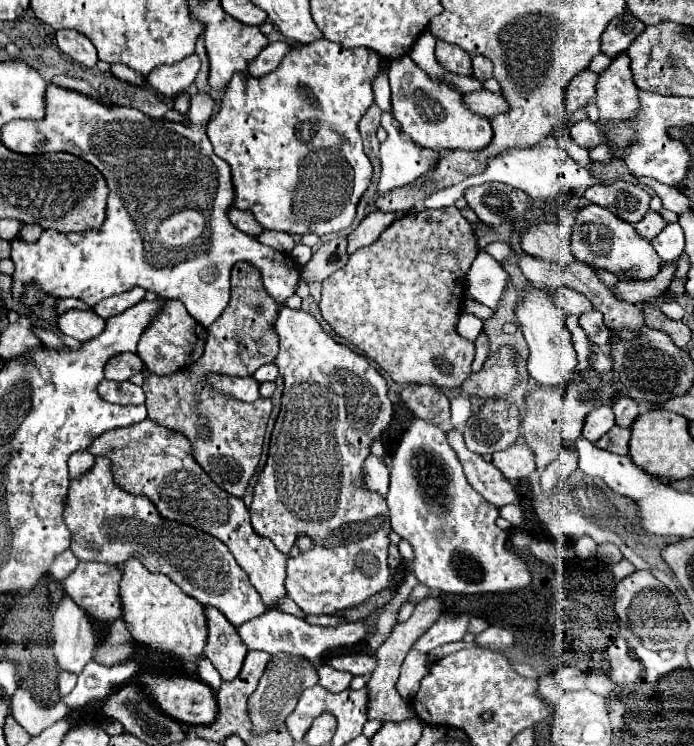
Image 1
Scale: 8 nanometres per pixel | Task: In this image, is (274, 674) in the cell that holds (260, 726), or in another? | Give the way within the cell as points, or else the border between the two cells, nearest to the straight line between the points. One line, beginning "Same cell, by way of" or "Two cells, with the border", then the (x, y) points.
Same cell, by way of (266, 700)

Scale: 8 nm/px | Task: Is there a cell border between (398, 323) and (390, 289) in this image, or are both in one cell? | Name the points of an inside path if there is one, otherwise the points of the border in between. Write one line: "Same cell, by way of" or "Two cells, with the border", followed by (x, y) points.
Same cell, by way of (398, 306)

